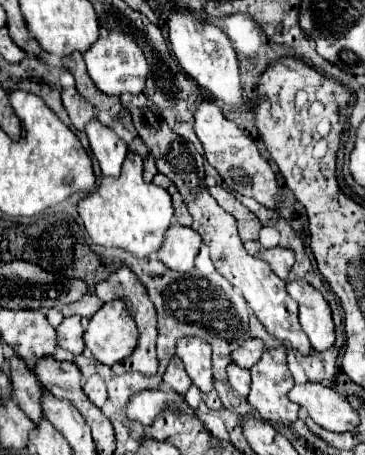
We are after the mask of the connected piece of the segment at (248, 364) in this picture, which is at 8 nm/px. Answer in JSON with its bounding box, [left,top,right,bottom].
[232,338,264,368]

